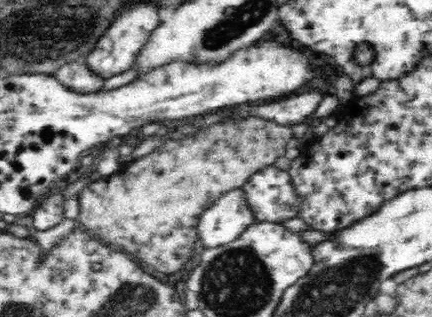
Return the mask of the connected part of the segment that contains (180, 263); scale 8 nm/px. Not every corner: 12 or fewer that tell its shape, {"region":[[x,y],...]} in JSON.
{"region":[[226,117],[102,176],[79,227],[178,272],[202,212],[296,144]]}

